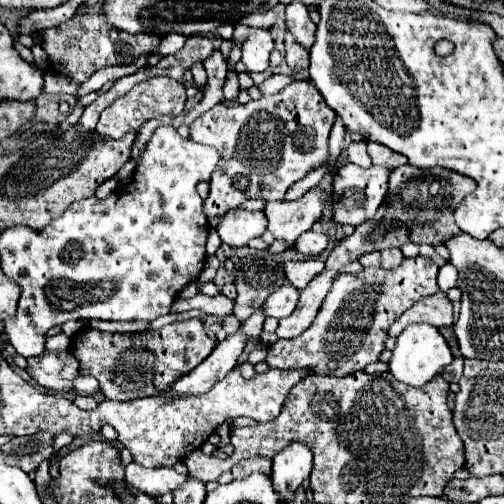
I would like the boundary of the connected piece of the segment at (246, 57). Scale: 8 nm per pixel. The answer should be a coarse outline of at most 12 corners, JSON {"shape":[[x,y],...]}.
{"shape":[[268,28],[254,30],[242,44],[248,72],[264,72],[274,48]]}

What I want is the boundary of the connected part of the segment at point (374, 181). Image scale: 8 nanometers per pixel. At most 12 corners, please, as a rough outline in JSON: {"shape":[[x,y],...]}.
{"shape":[[352,162],[334,176],[334,222],[370,220],[392,168]]}

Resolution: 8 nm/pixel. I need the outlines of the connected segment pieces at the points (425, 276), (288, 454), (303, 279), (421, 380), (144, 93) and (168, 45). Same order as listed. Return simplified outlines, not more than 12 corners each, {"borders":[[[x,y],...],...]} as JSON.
{"borders":[[[424,256],[332,282],[312,326],[270,368],[346,376],[390,324],[438,290]],[[290,442],[272,458],[280,500],[310,476],[312,450]],[[318,258],[284,262],[284,276],[298,290],[322,270]],[[410,324],[388,362],[390,374],[420,388],[452,362],[432,324]],[[156,76],[100,114],[100,138],[122,138],[150,118],[178,116],[186,88]],[[166,34],[156,48],[160,56],[174,54],[184,46],[186,36]]]}

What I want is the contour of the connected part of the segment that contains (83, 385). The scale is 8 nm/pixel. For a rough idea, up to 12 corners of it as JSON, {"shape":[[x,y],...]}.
{"shape":[[80,376],[74,388],[80,394],[100,392],[98,382],[92,376]]}

